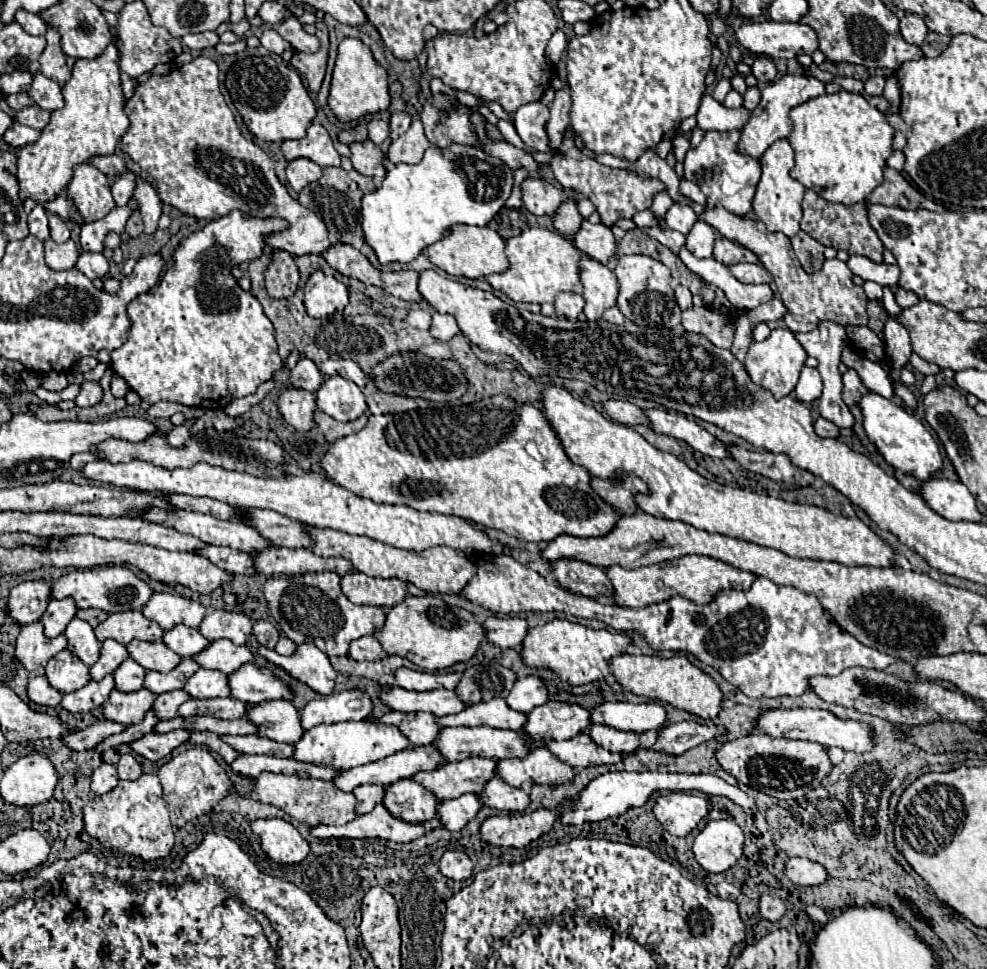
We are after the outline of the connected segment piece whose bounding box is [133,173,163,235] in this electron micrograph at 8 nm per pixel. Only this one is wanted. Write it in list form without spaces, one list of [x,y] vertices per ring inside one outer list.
[[[135,173],[135,199],[139,203],[139,209],[141,209],[141,215],[143,215],[143,225],[145,225],[145,233],[147,235],[153,235],[157,231],[157,223],[159,223],[159,217],[161,217],[161,199],[155,191],[155,187],[143,179],[139,173]]]

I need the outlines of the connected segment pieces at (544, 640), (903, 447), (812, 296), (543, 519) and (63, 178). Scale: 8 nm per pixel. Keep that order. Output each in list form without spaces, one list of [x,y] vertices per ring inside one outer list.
[[[553,619],[547,621],[545,625],[531,627],[521,645],[523,645],[521,659],[527,667],[551,669],[569,685],[583,685],[605,679],[611,673],[609,659],[625,653],[625,649],[631,645],[631,639],[625,633],[607,631],[607,629],[595,631],[565,619]]]
[[[867,393],[861,399],[863,423],[867,437],[877,445],[877,451],[885,457],[885,461],[905,475],[913,475],[919,481],[929,481],[937,471],[943,469],[943,457],[939,453],[939,445],[933,435],[923,427],[919,419],[909,415],[905,409],[897,407],[893,401]]]
[[[723,207],[705,209],[701,219],[705,223],[709,223],[713,229],[717,229],[723,237],[727,237],[727,239],[731,239],[735,243],[741,243],[743,247],[757,253],[763,267],[771,273],[773,283],[777,285],[775,289],[777,289],[783,305],[787,307],[787,313],[783,315],[783,321],[785,321],[787,329],[791,329],[793,333],[811,331],[821,321],[835,321],[839,325],[845,325],[845,323],[867,325],[867,319],[869,319],[867,311],[865,311],[867,297],[863,293],[863,287],[857,287],[851,281],[853,273],[847,267],[847,263],[843,263],[839,259],[825,259],[823,269],[819,273],[809,275],[809,273],[803,271],[799,259],[795,257],[789,237],[779,233],[779,231],[777,233],[767,231],[763,221],[733,215],[729,211],[725,211]]]
[[[493,395],[459,407],[437,405],[397,415],[369,417],[361,431],[327,445],[319,465],[337,485],[373,503],[409,505],[417,511],[455,515],[483,527],[501,529],[523,541],[553,541],[563,533],[575,537],[603,537],[613,531],[621,513],[593,491],[591,473],[571,463],[543,411],[533,405],[505,403],[517,401],[507,395]]]
[[[107,45],[105,51],[95,59],[77,59],[73,65],[71,79],[63,85],[63,101],[65,107],[51,113],[49,125],[41,131],[39,139],[35,143],[25,145],[19,151],[19,163],[17,163],[17,179],[19,179],[19,195],[21,199],[35,199],[35,201],[51,201],[55,199],[73,177],[73,167],[77,163],[87,163],[93,155],[111,155],[115,153],[115,145],[121,139],[121,135],[129,129],[129,119],[123,113],[125,97],[121,91],[119,81],[119,47]]]

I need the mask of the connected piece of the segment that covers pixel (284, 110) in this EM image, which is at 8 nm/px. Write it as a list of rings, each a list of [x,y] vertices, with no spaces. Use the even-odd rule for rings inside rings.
[[[273,55],[235,61],[225,75],[225,87],[243,123],[261,141],[283,143],[287,139],[303,139],[307,125],[315,117],[315,103],[303,87],[299,73],[285,63],[279,65],[279,59]]]

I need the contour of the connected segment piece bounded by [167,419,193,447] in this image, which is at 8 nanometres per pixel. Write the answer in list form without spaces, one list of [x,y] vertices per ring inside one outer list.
[[[193,419],[187,421],[187,423],[181,425],[181,427],[173,427],[173,429],[167,433],[167,439],[169,439],[169,443],[171,443],[173,447],[183,447],[185,439],[189,439],[189,429],[187,429],[189,425],[193,425]]]

